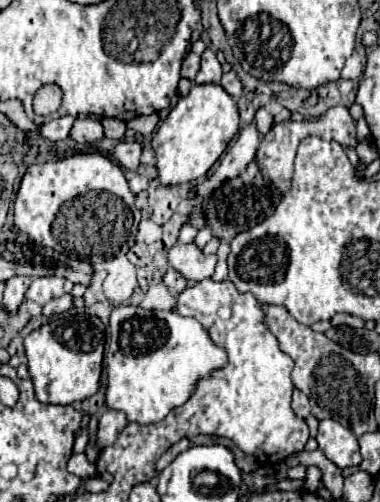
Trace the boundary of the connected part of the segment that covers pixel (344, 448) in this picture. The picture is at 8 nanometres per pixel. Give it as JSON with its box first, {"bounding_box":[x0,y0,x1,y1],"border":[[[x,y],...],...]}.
{"bounding_box":[315,419,361,469],"border":[[[333,419],[319,421],[319,431],[315,439],[319,443],[319,449],[325,453],[325,457],[331,463],[335,463],[339,469],[357,467],[361,463],[357,437],[341,423]]]}

